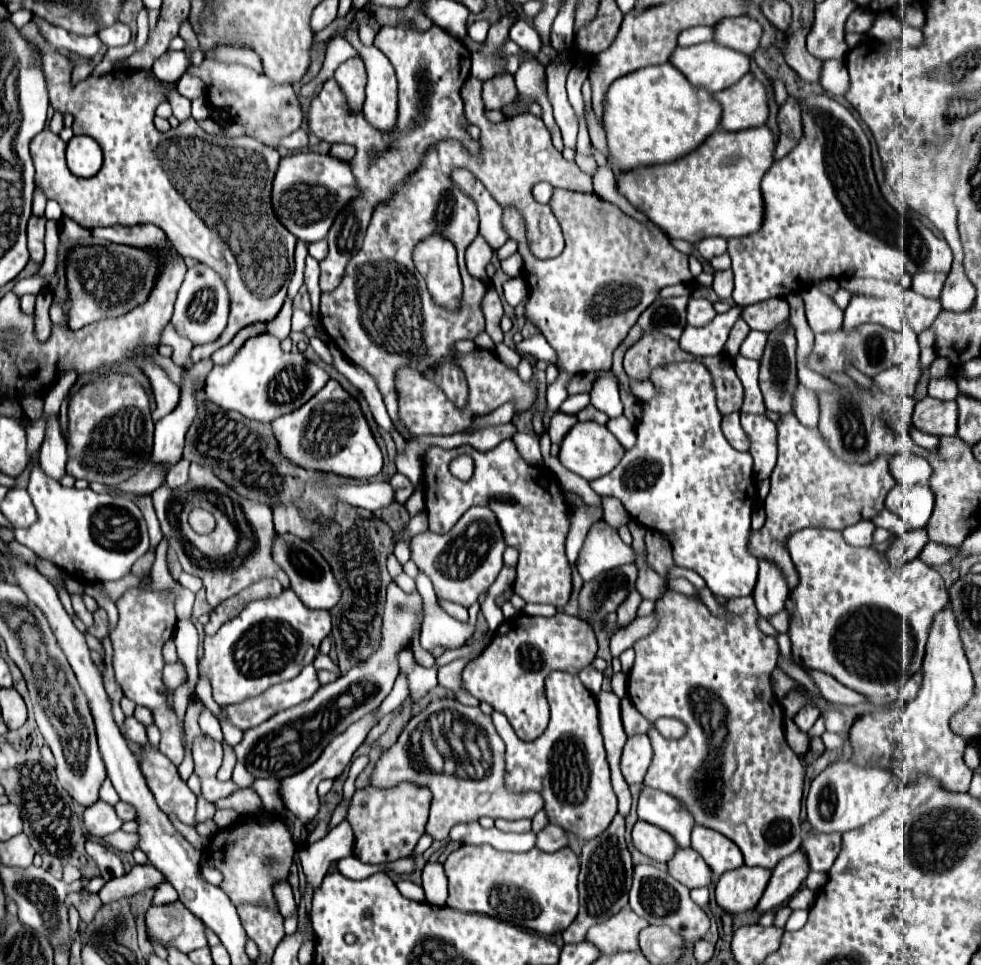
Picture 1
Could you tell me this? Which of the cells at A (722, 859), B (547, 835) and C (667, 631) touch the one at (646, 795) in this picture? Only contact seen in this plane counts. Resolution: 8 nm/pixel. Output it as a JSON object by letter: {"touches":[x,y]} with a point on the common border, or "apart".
{"A":{"touches":[690,835]},"B":"apart","C":{"touches":[675,798]}}

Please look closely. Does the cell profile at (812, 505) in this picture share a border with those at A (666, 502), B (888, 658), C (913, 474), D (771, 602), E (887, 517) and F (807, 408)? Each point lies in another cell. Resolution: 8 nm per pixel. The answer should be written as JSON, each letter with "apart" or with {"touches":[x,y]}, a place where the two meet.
{"A":{"touches":[749,547]},"B":{"touches":[791,556]},"C":{"touches":[891,473]},"D":{"touches":[780,567]},"E":{"touches":[877,513]},"F":{"touches":[802,424]}}

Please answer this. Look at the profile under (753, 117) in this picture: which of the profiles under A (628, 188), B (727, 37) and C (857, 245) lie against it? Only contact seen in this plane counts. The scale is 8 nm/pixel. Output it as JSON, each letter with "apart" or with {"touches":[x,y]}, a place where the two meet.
{"A":{"touches":[743,129]},"B":"apart","C":"apart"}

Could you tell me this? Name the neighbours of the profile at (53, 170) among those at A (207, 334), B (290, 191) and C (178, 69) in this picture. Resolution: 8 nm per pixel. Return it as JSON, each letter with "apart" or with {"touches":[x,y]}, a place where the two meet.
{"A":{"touches":[228,297]},"B":{"touches":[271,199]},"C":{"touches":[158,80]}}

